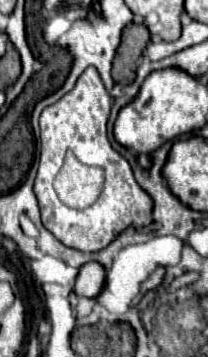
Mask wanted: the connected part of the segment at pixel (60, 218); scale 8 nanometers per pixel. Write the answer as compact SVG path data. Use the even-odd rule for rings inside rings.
M88 67L82 77L76 81L74 89L68 91L62 99L58 99L54 105L48 105L40 115L40 139L42 139L42 153L40 153L40 167L34 183L34 193L40 203L42 211L42 225L66 247L78 249L78 251L100 251L104 249L114 237L118 237L132 220L138 223L143 218L151 215L153 201L150 195L136 183L132 169L128 161L112 149L108 141L108 115L110 115L112 97L104 89L104 83L94 67ZM68 149L76 149L76 157L80 161L86 161L88 165L102 167L106 173L104 187L96 203L88 209L70 209L66 207L54 187L54 175L60 169L62 153Z

